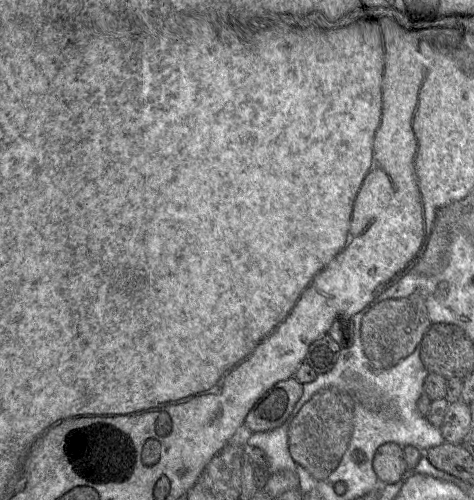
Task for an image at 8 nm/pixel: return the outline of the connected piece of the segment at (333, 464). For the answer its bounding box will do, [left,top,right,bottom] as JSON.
[288,387,353,481]

